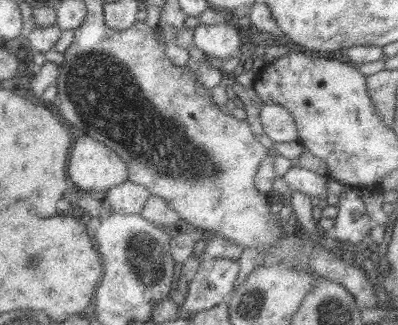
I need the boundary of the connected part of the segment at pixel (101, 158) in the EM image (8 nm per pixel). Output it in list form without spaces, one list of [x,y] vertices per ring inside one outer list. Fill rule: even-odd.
[[[80,137],[68,157],[68,177],[84,191],[107,191],[128,179],[128,167],[112,149]]]

